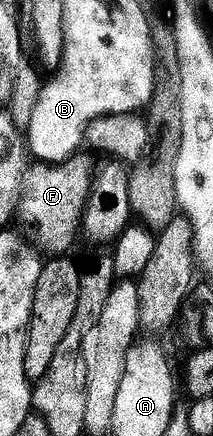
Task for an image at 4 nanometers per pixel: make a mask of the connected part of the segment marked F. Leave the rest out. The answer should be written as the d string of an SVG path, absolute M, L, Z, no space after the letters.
M82 155L72 156L60 165L36 163L29 168L24 176L24 186L20 188L18 221L25 225L23 228L30 234L31 240L45 254L67 254L68 248L75 243L76 232L78 235L82 229L93 180L92 161Z

